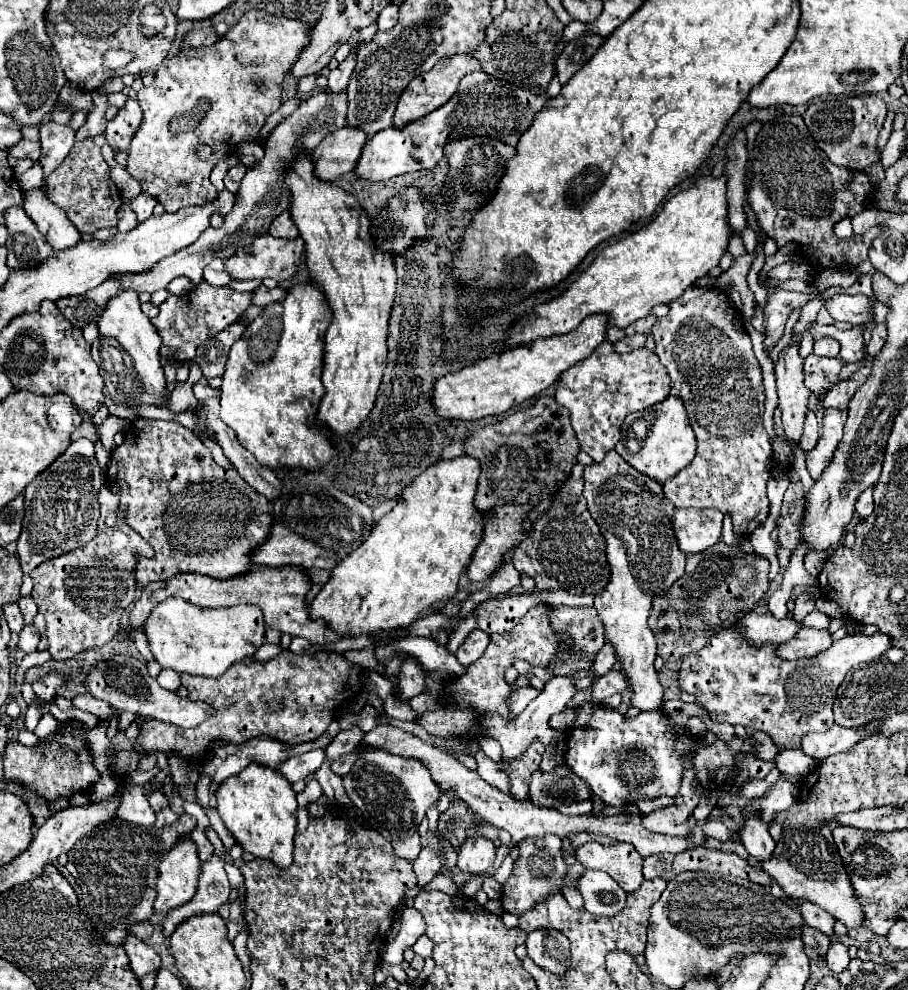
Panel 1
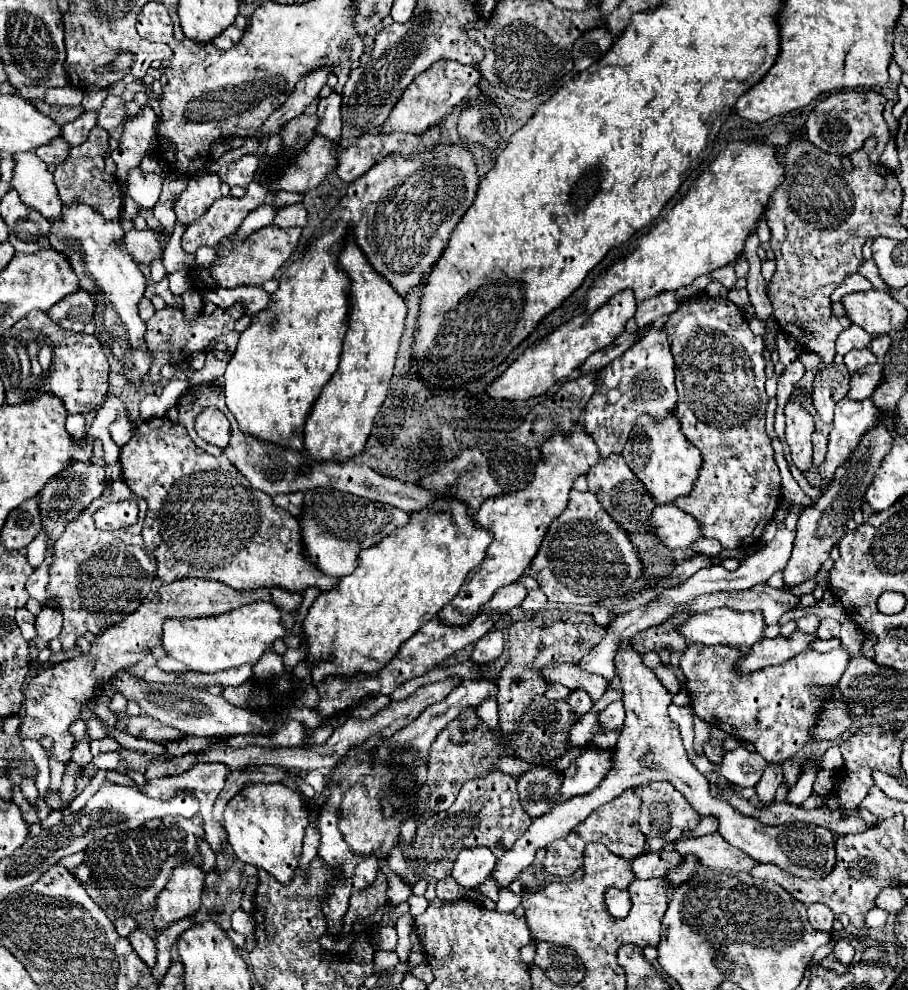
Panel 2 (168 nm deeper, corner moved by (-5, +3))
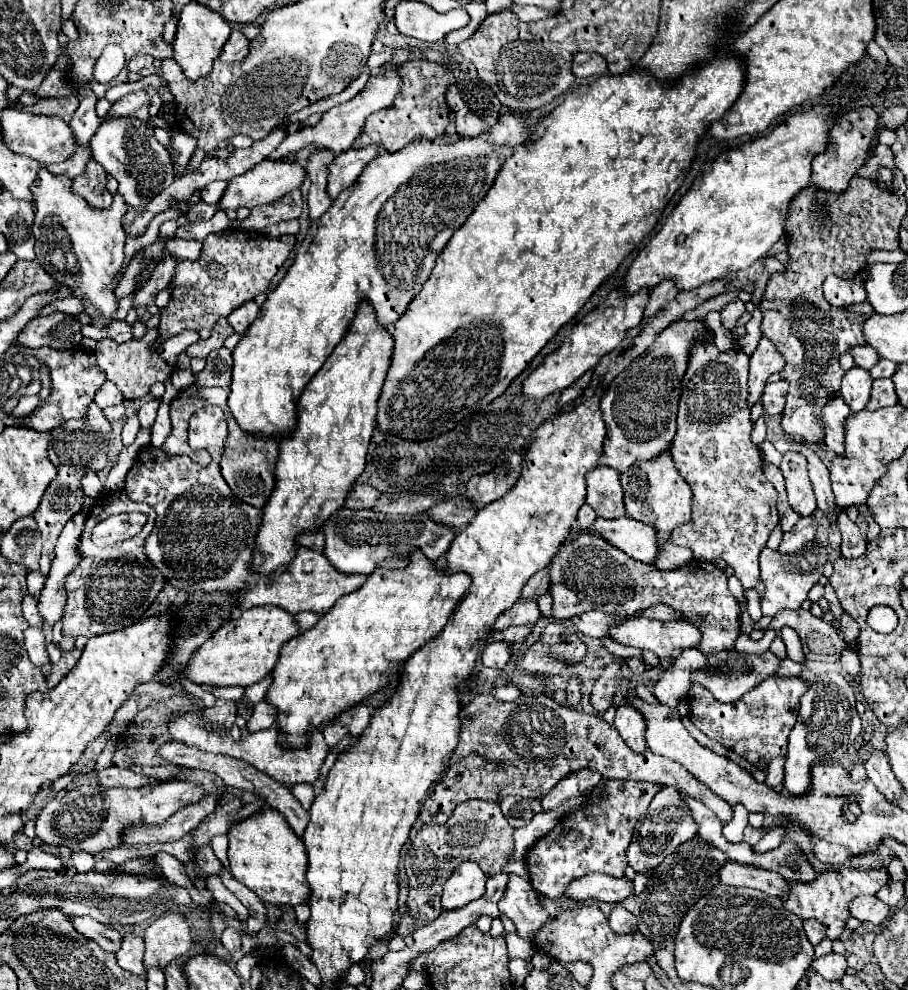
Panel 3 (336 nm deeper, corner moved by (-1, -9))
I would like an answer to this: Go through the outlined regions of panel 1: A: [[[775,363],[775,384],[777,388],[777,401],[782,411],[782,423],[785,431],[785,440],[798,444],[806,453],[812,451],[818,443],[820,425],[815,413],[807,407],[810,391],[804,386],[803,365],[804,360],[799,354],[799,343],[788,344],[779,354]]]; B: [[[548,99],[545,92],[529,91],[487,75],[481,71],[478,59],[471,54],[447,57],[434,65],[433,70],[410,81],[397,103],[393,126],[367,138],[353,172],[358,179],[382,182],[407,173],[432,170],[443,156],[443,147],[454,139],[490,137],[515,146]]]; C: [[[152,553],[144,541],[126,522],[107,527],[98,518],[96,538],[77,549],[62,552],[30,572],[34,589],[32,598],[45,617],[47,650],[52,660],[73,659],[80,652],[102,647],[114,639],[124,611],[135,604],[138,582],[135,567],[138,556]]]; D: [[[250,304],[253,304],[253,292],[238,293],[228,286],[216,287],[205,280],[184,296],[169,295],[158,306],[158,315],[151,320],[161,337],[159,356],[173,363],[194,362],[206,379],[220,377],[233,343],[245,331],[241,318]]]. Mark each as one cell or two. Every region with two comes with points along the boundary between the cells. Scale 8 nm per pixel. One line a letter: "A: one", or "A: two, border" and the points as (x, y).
A: two, border (808, 409), (802, 424), (801, 436), (797, 443)
B: two, border (480, 70), (466, 74), (459, 81), (453, 95), (434, 110), (399, 128), (393, 126)
C: one
D: two, border (240, 320), (232, 322), (203, 342), (194, 351), (193, 361)

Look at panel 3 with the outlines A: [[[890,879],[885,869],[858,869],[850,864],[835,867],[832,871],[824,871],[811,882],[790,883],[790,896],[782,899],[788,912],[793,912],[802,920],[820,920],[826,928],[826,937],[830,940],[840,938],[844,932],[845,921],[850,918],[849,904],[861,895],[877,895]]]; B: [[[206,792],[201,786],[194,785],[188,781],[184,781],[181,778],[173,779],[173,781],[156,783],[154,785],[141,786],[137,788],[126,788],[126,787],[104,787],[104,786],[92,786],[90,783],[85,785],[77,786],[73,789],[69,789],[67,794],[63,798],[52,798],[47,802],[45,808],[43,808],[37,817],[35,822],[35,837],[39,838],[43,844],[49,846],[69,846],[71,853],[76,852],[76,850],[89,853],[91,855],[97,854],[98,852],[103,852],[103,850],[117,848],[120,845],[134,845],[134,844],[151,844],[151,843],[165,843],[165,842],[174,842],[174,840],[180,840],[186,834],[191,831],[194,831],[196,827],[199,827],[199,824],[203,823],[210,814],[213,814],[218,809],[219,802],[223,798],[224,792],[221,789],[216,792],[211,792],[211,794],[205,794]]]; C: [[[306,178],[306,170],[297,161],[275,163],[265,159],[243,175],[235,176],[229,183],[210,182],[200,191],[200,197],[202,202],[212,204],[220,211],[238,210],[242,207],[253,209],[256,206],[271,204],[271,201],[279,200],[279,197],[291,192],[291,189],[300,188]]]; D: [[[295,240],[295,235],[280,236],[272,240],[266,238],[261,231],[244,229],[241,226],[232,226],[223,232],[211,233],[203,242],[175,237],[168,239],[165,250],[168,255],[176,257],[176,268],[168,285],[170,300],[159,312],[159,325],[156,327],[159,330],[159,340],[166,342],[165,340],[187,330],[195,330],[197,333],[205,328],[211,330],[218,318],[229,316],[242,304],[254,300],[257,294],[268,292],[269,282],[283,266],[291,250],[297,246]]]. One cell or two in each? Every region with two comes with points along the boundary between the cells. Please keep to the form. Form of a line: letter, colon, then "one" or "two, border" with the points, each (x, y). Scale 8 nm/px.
A: one
B: two, border (206, 794), (197, 801), (181, 807), (162, 823), (131, 827), (122, 836), (122, 844)
C: two, border (227, 183), (222, 194), (216, 205)
D: two, border (202, 242), (196, 259), (176, 257)

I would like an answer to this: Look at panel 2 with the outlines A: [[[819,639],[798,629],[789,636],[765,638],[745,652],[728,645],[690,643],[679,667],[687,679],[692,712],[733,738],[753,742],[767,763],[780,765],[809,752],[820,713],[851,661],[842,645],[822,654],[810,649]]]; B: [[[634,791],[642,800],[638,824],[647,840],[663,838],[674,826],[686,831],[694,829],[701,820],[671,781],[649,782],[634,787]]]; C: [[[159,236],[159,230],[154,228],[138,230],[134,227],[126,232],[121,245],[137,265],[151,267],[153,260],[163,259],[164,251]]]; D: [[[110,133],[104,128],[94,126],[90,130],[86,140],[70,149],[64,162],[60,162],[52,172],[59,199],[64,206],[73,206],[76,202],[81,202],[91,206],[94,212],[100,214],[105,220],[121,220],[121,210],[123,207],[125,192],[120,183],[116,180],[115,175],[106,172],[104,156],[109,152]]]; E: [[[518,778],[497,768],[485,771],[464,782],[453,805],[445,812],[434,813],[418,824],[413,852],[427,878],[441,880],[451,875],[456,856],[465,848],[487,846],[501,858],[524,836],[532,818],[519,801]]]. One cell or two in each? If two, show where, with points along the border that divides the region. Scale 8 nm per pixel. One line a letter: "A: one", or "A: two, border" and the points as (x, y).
A: two, border (809, 649), (801, 651), (785, 662), (745, 673), (736, 666), (745, 652)
B: one
C: one
D: one
E: one

